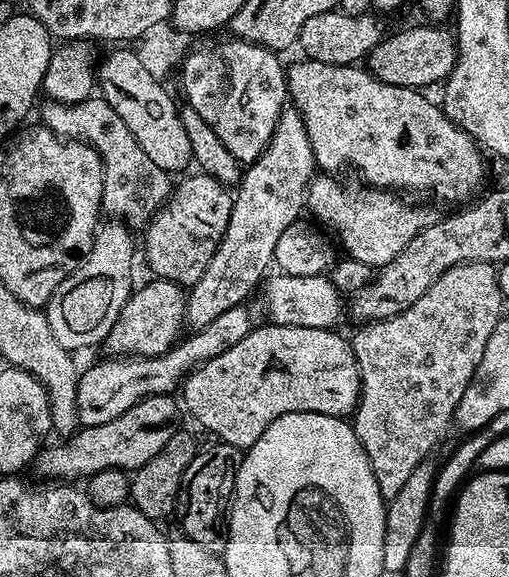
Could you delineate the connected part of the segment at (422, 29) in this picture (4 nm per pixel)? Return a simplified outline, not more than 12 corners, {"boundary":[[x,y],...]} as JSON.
{"boundary":[[434,23],[383,36],[370,74],[396,87],[445,82],[453,32]]}

